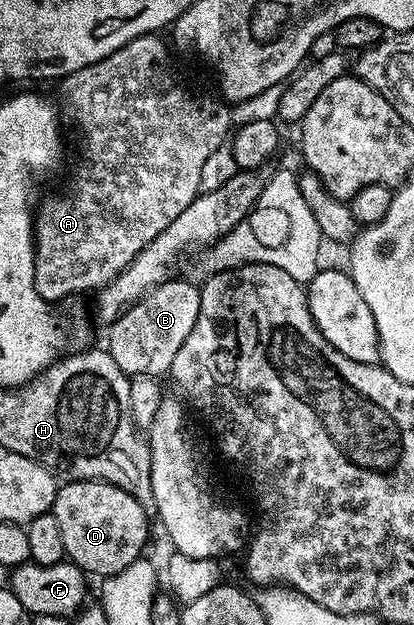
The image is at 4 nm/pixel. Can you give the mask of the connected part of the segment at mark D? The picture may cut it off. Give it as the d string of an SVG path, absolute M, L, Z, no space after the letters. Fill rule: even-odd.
M70 480L57 487L51 512L54 518L58 518L58 527L62 529L64 555L71 563L77 564L81 572L93 572L97 578L113 576L118 570L126 570L130 562L141 559L143 552L140 551L148 540L149 513L133 496L126 494L126 490L101 480Z

